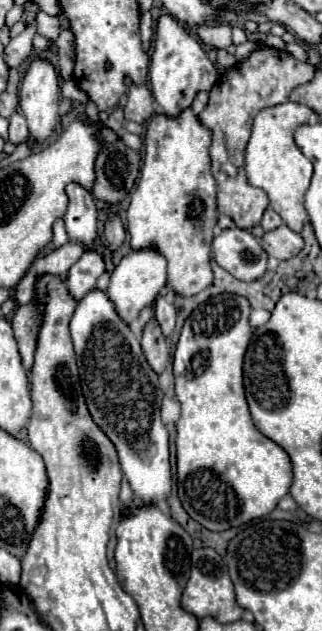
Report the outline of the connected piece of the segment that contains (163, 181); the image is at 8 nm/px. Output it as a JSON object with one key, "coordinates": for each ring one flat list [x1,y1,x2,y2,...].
{"coordinates":[[191,108,177,118,157,114,147,124,145,158,139,184,131,194,127,230,133,250,153,248,167,260,167,288,177,296,195,296,213,280,211,242,217,224,215,178,211,174,211,132]]}

